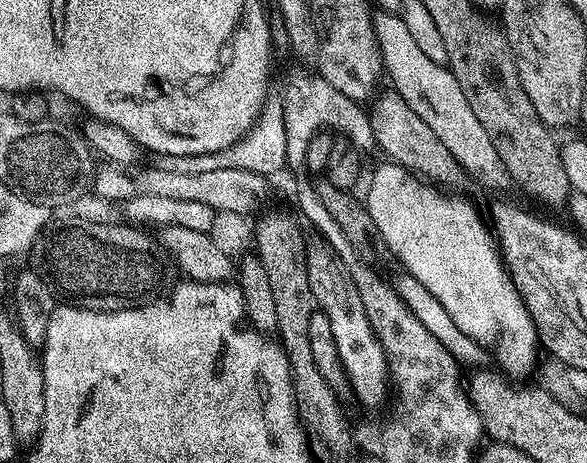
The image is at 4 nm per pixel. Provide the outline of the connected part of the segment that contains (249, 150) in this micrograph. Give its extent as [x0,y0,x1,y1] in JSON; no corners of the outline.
[154,94,287,178]

